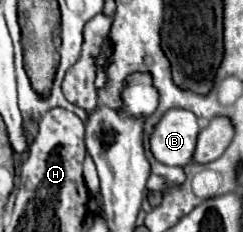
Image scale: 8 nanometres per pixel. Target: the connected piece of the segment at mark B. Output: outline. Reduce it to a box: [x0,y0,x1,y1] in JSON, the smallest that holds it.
[151,110,201,166]

